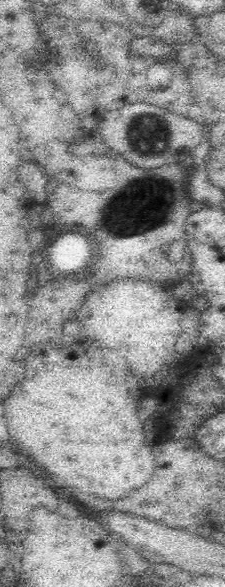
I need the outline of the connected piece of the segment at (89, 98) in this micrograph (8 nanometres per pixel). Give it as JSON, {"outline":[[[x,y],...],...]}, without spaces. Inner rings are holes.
{"outline":[[[73,22],[67,28],[61,28],[59,24],[55,26],[59,30],[47,30],[47,24],[39,26],[41,34],[47,38],[45,42],[49,42],[47,52],[45,56],[41,54],[41,58],[45,60],[45,70],[49,78],[67,94],[77,114],[95,116],[133,103],[152,104],[185,117],[195,113],[190,83],[179,64],[175,60],[130,53],[131,40],[135,36],[127,28],[121,28],[115,22]],[[89,34],[93,36],[91,40],[95,40],[99,46],[99,60],[91,60],[79,52],[79,38],[87,38]]]}

